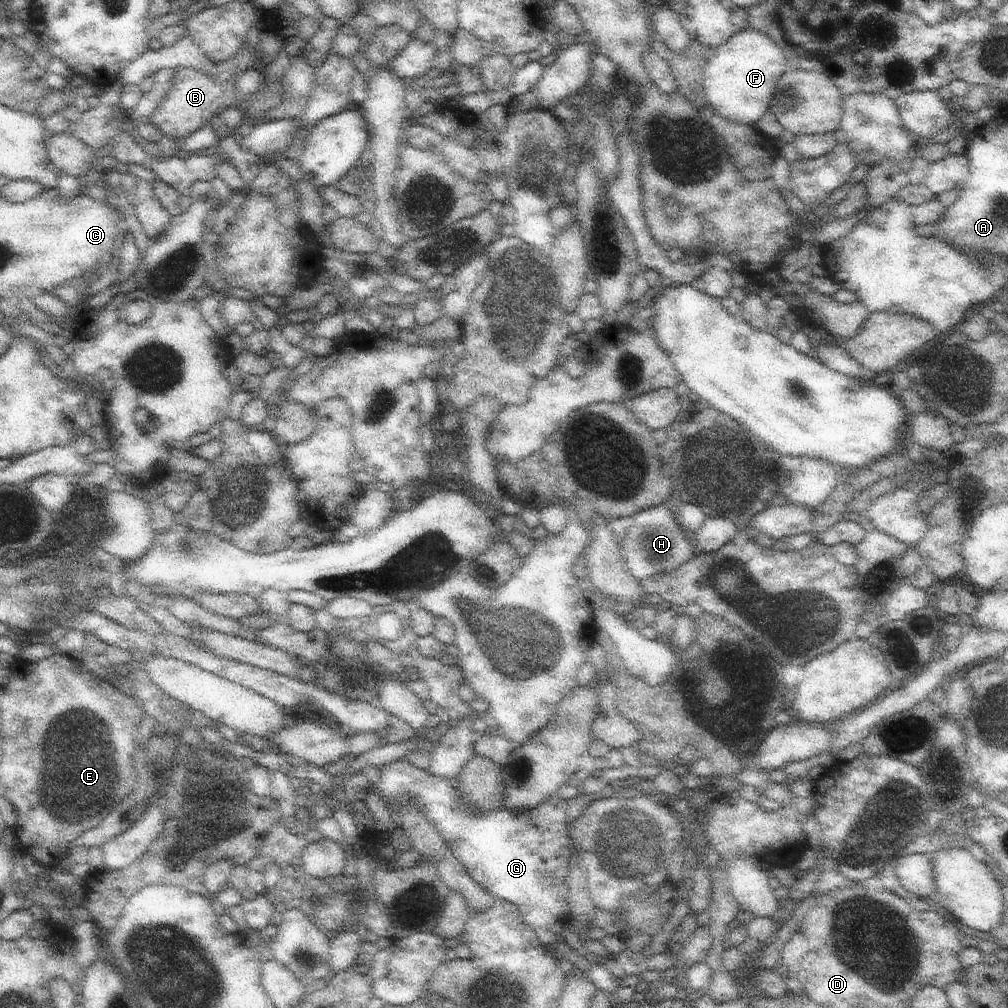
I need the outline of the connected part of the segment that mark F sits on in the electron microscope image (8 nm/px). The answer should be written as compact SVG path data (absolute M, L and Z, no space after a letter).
M746 28L717 46L703 72L703 88L711 106L732 122L754 124L771 107L778 81L788 71L784 51L765 32Z

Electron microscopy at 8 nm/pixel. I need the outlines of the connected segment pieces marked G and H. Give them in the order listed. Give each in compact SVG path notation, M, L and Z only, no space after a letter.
M405 759L392 761L386 768L382 767L377 787L371 785L367 789L368 792L371 790L380 796L390 812L399 811L402 803L416 803L417 807L421 808L423 815L426 815L427 819L430 819L439 830L467 873L494 898L500 897L515 904L519 908L522 918L534 929L546 950L558 960L564 958L562 951L556 948L556 944L565 938L570 937L571 939L567 896L573 857L571 856L569 835L570 822L566 815L567 800L556 794L534 808L518 809L516 812L502 808L490 813L478 813L461 800L459 780L432 776L426 769L412 766Z
M666 505L647 508L637 515L628 517L631 523L628 527L627 539L623 550L627 567L638 582L653 578L661 572L670 572L681 567L694 556L695 543Z

